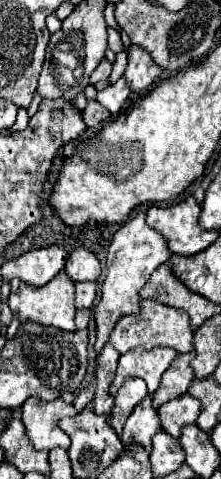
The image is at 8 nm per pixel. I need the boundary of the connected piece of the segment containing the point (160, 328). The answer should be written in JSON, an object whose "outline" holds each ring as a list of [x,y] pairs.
{"outline":[[[144,300],[140,314],[130,314],[130,316],[118,320],[116,328],[110,334],[110,344],[120,354],[126,354],[128,350],[132,350],[136,346],[144,346],[144,348],[168,346],[168,348],[174,348],[176,352],[192,352],[194,350],[194,346],[192,346],[192,334],[194,332],[190,328],[190,320],[188,320],[186,312],[162,306],[158,302]]]}

